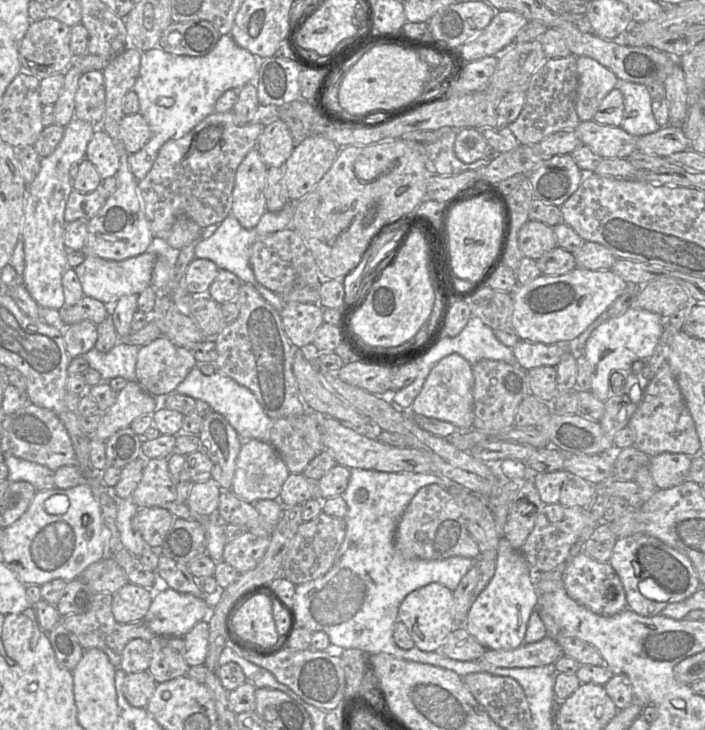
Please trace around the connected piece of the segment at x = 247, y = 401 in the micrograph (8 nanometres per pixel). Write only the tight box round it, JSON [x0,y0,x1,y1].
[173,365,273,442]

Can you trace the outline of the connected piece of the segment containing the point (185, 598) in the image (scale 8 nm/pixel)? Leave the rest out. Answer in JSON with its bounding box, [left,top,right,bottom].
[143,586,211,637]

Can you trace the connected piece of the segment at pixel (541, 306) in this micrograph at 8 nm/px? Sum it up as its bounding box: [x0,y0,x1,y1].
[512,268,628,344]

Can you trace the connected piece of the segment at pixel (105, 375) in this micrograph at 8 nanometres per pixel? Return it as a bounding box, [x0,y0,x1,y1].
[81,343,139,382]

